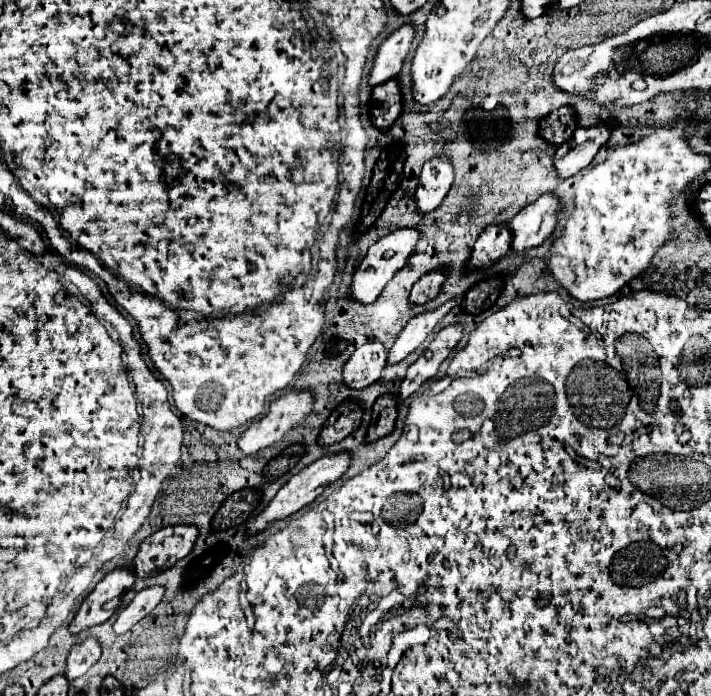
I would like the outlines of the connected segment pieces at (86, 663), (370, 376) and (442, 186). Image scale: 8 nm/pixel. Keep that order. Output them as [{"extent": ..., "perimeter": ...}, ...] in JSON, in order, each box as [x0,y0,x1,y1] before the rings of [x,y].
[{"extent":[66,636,102,680],"perimeter":[[[88,636],[84,642],[74,644],[70,654],[68,654],[68,666],[66,666],[66,678],[74,680],[78,676],[82,676],[84,672],[88,672],[100,658],[102,648],[98,638]]]},{"extent":[344,342,388,388],"perimeter":[[[368,342],[360,346],[344,366],[344,382],[350,388],[366,388],[378,382],[386,366],[388,352],[382,342]]]},{"extent":[416,154,454,212],"perimeter":[[[438,154],[432,160],[428,160],[422,166],[418,190],[416,190],[416,202],[420,212],[430,212],[448,194],[454,182],[454,166],[448,158],[448,154]]]}]

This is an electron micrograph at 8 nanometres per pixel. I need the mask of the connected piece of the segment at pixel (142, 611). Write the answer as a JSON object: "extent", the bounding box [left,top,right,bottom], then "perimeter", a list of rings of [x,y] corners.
{"extent":[114,586,164,634],"perimeter":[[[148,586],[142,592],[138,592],[132,598],[132,602],[122,612],[118,612],[118,618],[114,622],[114,632],[122,634],[130,630],[138,620],[142,620],[158,606],[162,596],[164,596],[164,586]]]}

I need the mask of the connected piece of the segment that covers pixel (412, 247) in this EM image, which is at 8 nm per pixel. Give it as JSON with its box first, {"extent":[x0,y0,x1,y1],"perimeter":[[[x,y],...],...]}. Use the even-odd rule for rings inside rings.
{"extent":[352,228,422,304],"perimeter":[[[398,228],[394,232],[390,232],[388,236],[380,238],[364,256],[364,260],[360,262],[358,270],[354,272],[354,282],[352,282],[352,294],[358,302],[370,304],[378,298],[378,294],[382,292],[382,288],[394,277],[398,270],[402,270],[402,266],[406,266],[406,260],[410,260],[410,256],[414,256],[418,242],[420,242],[422,230],[418,228]]]}

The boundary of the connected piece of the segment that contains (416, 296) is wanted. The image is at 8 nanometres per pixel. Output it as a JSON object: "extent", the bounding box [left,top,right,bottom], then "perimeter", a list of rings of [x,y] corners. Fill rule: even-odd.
{"extent":[410,268,446,304],"perimeter":[[[438,268],[438,270],[428,272],[426,276],[422,276],[422,278],[414,284],[412,294],[410,294],[410,300],[412,300],[414,304],[424,304],[424,302],[436,298],[444,280],[446,280],[446,268]]]}

